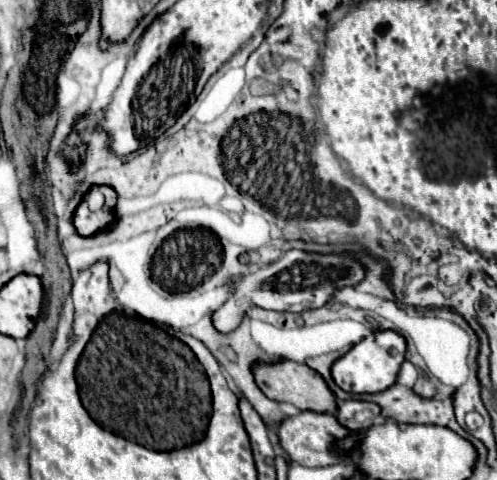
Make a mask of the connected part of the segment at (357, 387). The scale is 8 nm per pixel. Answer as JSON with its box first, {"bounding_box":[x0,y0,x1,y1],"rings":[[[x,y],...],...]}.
{"bounding_box":[331,331,407,393],"rings":[[[375,331],[373,335],[353,345],[349,353],[345,353],[341,359],[333,363],[333,369],[331,369],[333,379],[341,389],[351,393],[379,393],[395,383],[401,363],[405,361],[405,349],[407,345],[403,335],[395,331]]]}

